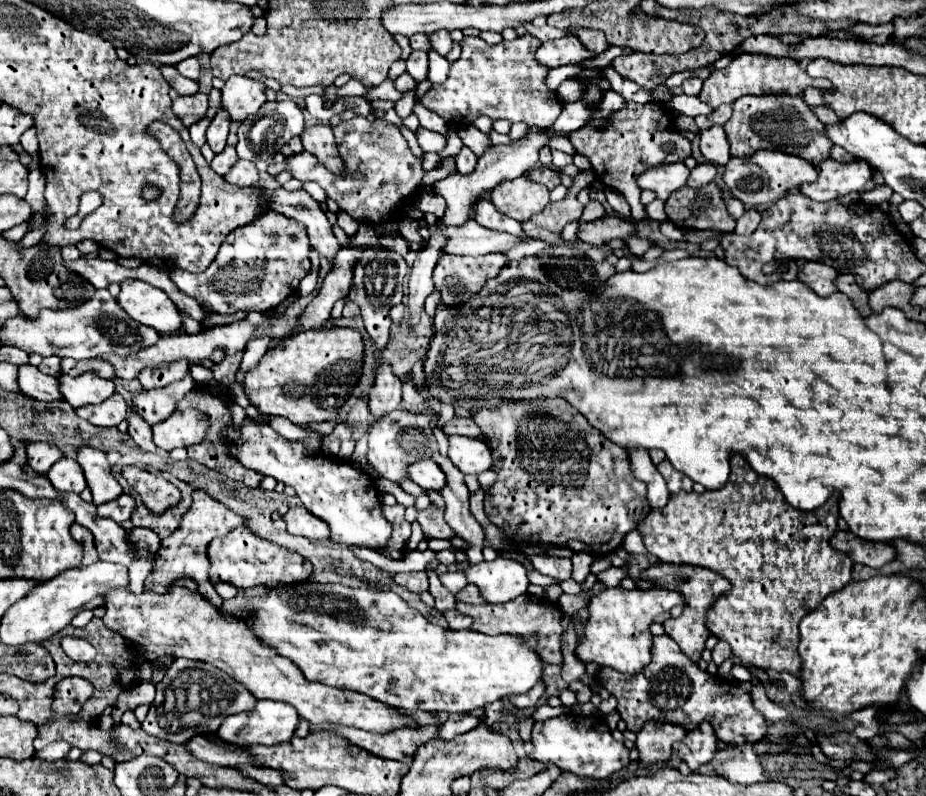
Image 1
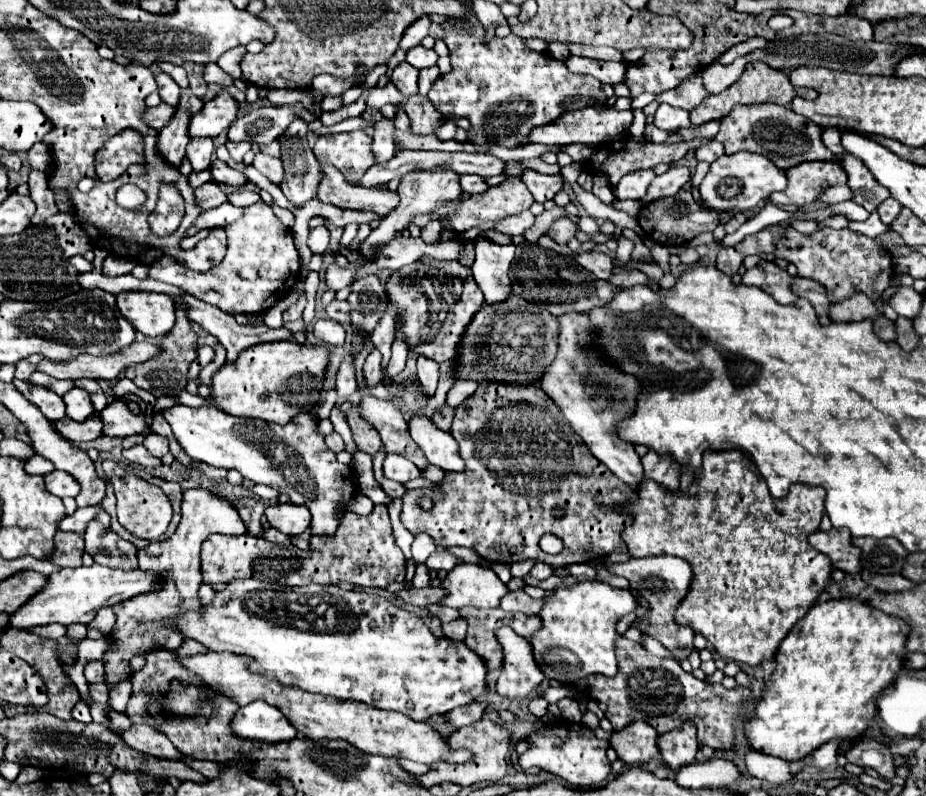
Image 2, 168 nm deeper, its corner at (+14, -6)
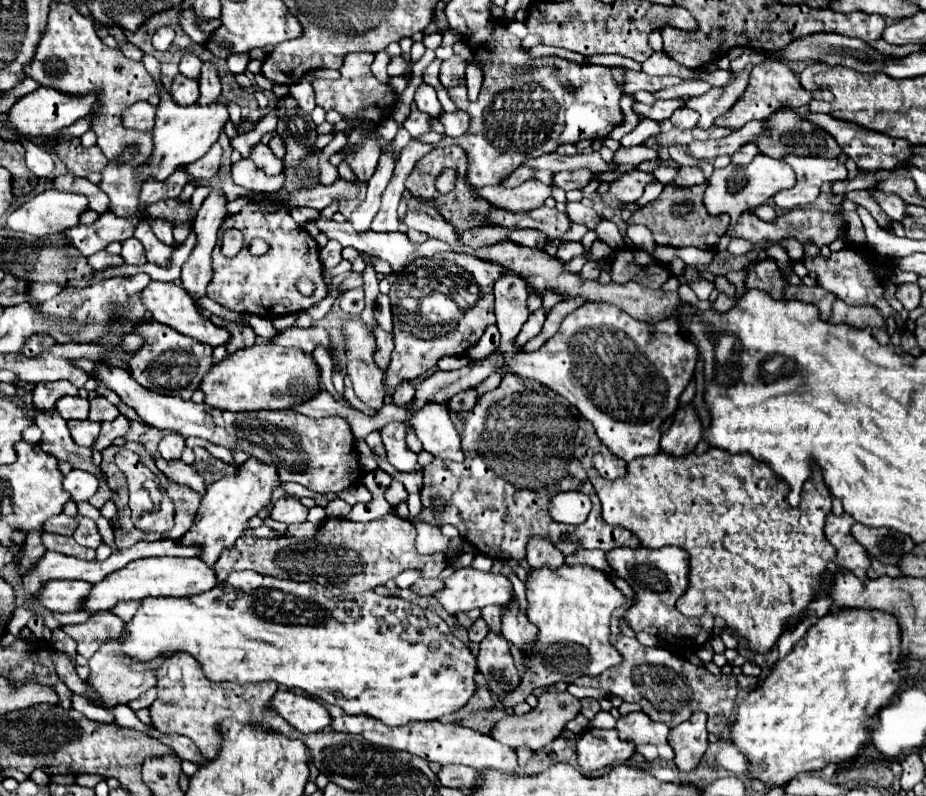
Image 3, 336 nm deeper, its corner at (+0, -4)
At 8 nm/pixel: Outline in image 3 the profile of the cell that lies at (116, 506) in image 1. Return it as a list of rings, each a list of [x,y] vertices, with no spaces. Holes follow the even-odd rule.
[[[64,513],[48,519],[42,527],[44,533],[58,533],[58,535],[72,535],[74,533],[74,519],[66,517]]]

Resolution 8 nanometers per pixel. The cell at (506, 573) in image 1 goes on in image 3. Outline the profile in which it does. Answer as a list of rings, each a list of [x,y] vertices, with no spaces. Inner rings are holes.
[[[456,569],[446,581],[444,589],[434,593],[450,615],[482,609],[486,605],[506,605],[512,597],[512,583],[504,575],[484,573],[476,569]]]

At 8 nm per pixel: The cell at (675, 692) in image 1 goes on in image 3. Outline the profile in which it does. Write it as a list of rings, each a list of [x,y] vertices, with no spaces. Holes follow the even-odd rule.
[[[610,635],[610,643],[622,655],[622,663],[606,669],[598,677],[588,677],[588,685],[600,687],[610,695],[622,697],[626,703],[638,703],[650,719],[676,727],[690,717],[692,711],[704,711],[708,715],[708,731],[722,735],[730,729],[732,709],[740,693],[740,685],[734,675],[712,675],[706,667],[692,665],[688,659],[678,657],[660,647],[644,647],[634,637]]]

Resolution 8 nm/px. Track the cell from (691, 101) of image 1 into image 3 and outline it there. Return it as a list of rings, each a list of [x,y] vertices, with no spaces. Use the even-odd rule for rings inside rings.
[[[680,107],[672,113],[670,121],[674,123],[674,127],[678,129],[692,129],[696,123],[698,123],[698,113],[694,113],[692,109],[688,107]]]

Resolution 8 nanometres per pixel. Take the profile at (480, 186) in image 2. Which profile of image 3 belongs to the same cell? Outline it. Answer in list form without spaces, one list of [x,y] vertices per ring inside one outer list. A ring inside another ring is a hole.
[[[520,165],[502,185],[508,185],[508,187],[518,187],[520,183],[524,183],[524,181],[528,181],[528,179],[532,179],[534,177],[534,173],[536,173],[536,169],[532,169],[532,167],[526,167],[526,165]]]

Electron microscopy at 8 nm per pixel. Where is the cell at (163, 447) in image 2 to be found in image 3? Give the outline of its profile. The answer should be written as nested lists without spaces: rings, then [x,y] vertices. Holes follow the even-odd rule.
[[[172,433],[172,435],[166,435],[166,437],[160,441],[160,455],[162,455],[166,461],[170,461],[170,459],[180,459],[184,447],[186,447],[184,437],[178,437],[176,433]]]

